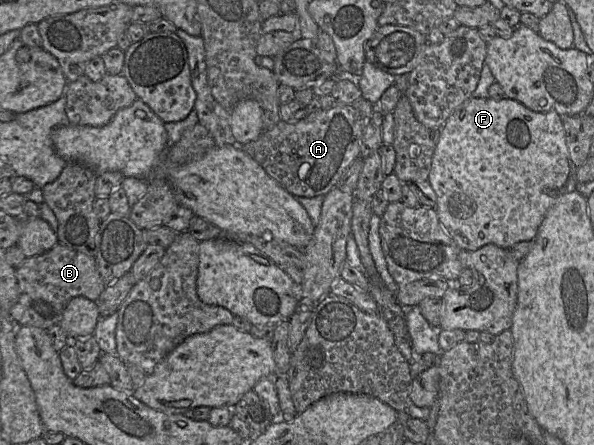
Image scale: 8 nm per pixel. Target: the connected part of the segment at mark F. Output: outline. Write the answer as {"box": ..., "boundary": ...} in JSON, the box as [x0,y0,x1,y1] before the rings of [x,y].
{"box":[427,97,576,251],"boundary":[[[470,97],[445,121],[441,128],[440,136],[432,157],[431,169],[427,181],[436,194],[435,210],[442,227],[446,233],[463,250],[474,251],[487,244],[495,244],[503,249],[509,249],[521,241],[533,241],[547,211],[560,195],[576,188],[576,167],[572,162],[566,144],[565,130],[561,115],[555,110],[549,112],[535,112],[522,103],[507,97],[502,98],[479,98]]]}

